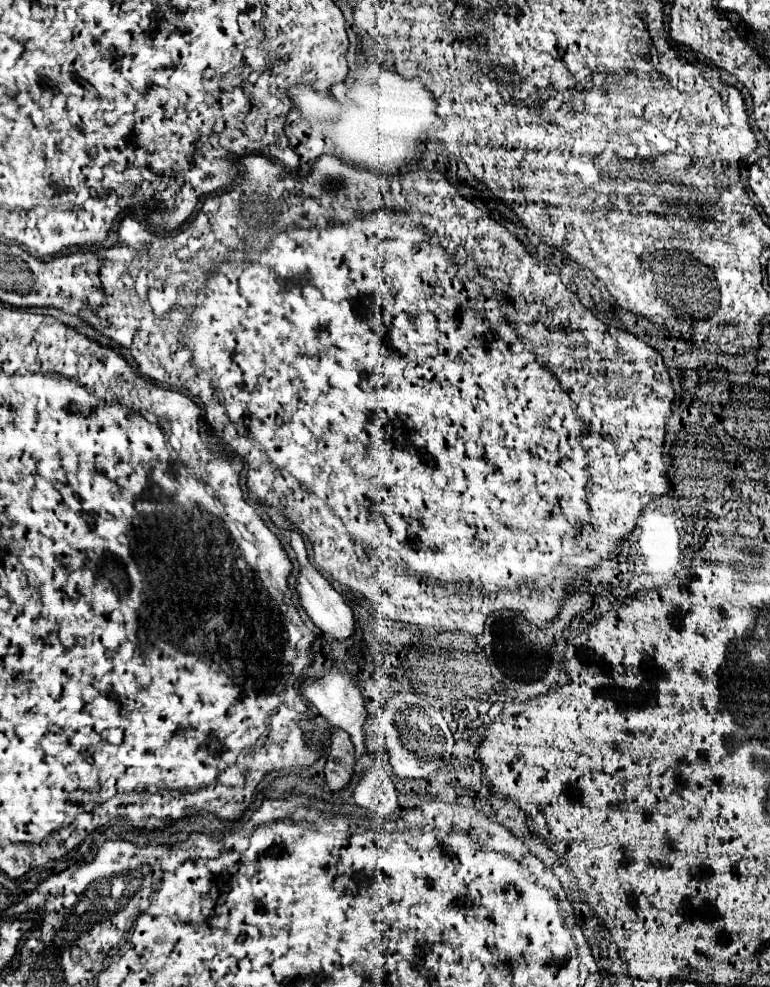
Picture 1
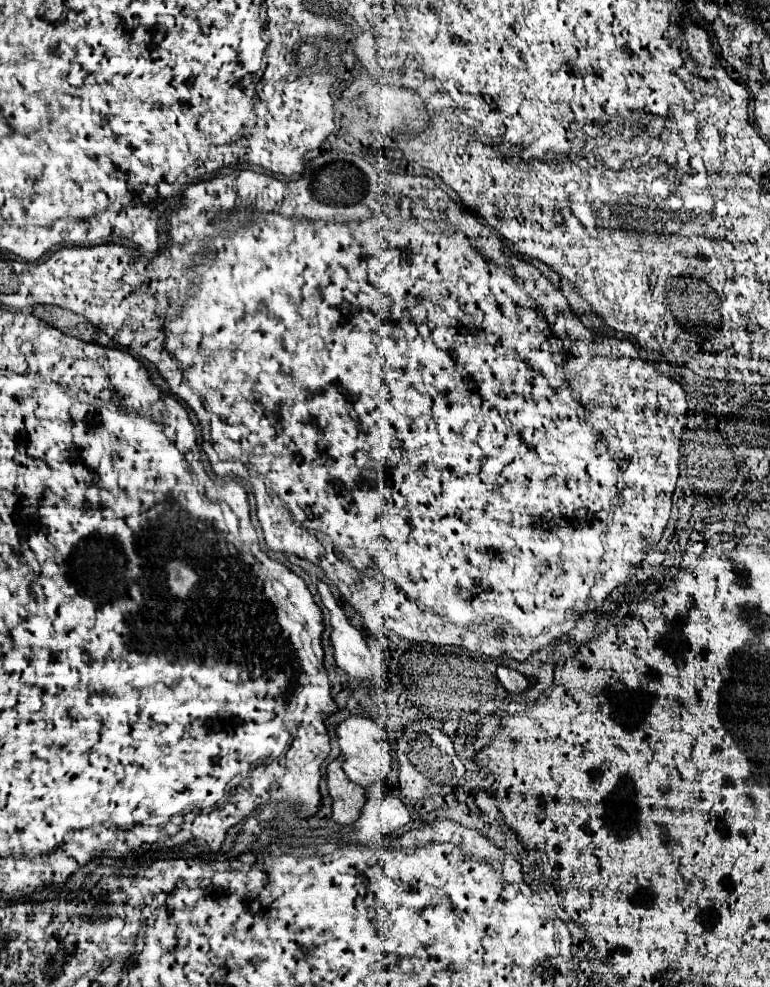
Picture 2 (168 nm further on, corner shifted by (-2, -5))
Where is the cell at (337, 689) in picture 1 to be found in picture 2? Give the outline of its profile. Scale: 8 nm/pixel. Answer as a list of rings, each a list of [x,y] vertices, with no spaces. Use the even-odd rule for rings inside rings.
[[[350,716],[348,720],[338,724],[338,746],[344,758],[344,772],[352,782],[358,782],[364,790],[386,782],[392,770],[392,756],[390,756],[390,742],[388,732],[382,730],[372,718],[368,716]]]

